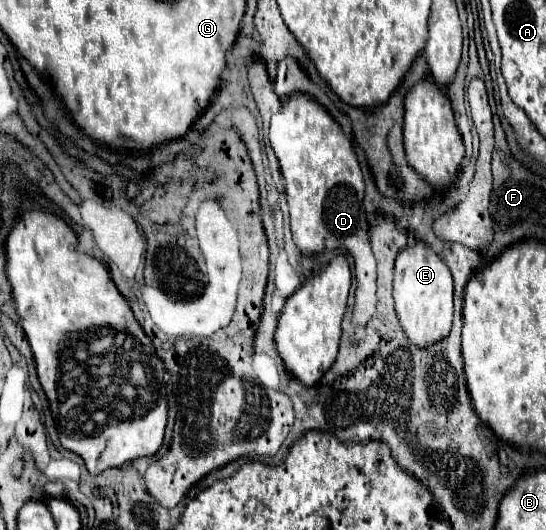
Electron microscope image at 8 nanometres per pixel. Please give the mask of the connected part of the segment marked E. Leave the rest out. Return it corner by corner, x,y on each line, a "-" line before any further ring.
419,240
407,246
395,260
393,302
403,334
417,348
429,348
449,336
453,320
453,276
447,264

